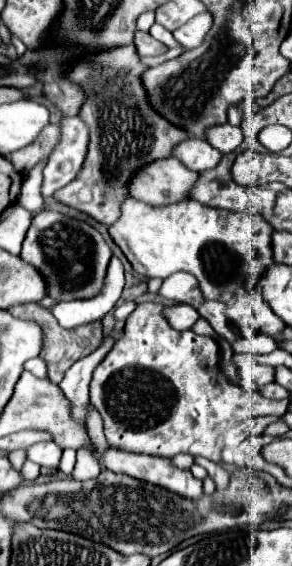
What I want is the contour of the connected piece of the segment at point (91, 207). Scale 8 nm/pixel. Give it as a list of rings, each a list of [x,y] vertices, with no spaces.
[[[127,44],[109,52],[93,52],[89,60],[81,60],[81,64],[65,76],[65,80],[81,86],[85,92],[79,116],[89,128],[89,148],[77,180],[57,190],[53,198],[105,226],[111,226],[121,214],[119,204],[127,198],[125,188],[135,170],[153,160],[171,156],[171,150],[187,138],[185,130],[173,128],[169,120],[161,120],[161,116],[145,104],[145,92],[141,92],[141,80],[137,80],[137,76],[147,70],[149,66],[137,56],[135,44]]]

